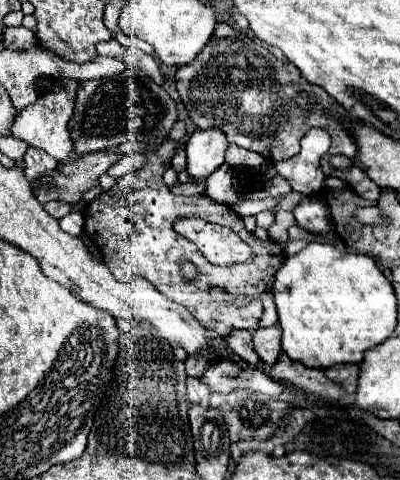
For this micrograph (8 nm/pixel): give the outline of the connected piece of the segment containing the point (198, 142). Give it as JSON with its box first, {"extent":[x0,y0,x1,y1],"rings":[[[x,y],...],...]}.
{"extent":[186,129,228,183],"rings":[[[196,129],[186,143],[186,171],[194,183],[204,183],[222,163],[228,147],[220,129]]]}

